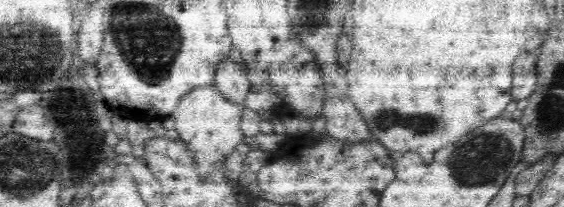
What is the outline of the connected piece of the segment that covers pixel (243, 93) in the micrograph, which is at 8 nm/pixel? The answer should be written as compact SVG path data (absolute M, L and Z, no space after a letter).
M232 56L218 63L214 85L226 100L241 106L250 93L246 70Z

